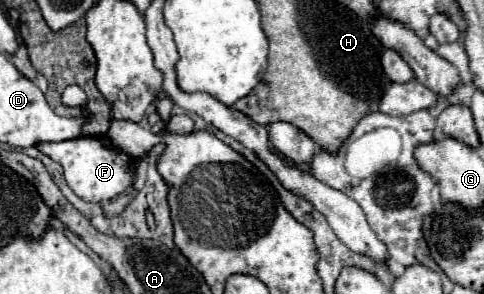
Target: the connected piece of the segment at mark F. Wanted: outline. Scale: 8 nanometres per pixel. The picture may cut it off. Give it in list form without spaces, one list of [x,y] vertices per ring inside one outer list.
[[[81,136],[81,138],[57,142],[57,144],[55,142],[35,144],[35,148],[63,166],[65,180],[67,180],[69,188],[79,198],[83,198],[85,202],[107,202],[107,200],[113,200],[117,194],[125,192],[133,184],[135,174],[137,174],[135,168],[137,168],[139,160],[131,158],[123,150],[113,148],[113,144],[107,138],[103,138],[103,136],[93,136],[93,138],[91,136]]]

